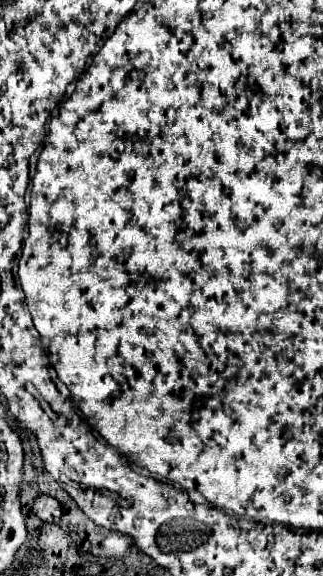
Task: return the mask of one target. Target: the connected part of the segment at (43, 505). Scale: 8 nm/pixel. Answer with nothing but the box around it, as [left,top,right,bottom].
[32,495,62,521]

